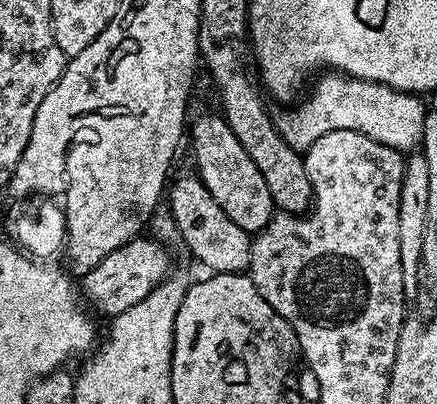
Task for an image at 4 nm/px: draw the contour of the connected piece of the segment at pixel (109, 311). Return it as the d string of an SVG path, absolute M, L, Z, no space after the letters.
M146 237L133 238L128 244L116 248L116 252L108 252L108 256L104 256L104 260L100 260L96 268L81 275L80 294L91 311L99 310L100 313L107 314L107 319L113 320L120 312L136 308L136 304L140 304L144 296L148 296L171 277L170 254L162 247L165 245L153 237Z

